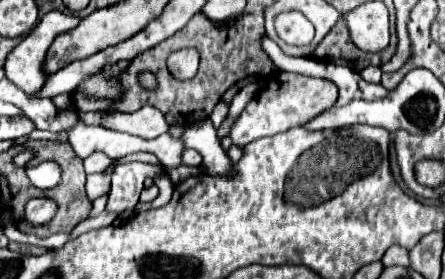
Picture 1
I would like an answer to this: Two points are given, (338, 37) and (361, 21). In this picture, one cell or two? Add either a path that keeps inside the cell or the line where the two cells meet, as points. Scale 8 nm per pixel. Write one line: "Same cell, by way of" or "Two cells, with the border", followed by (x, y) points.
Two cells, with the border (343, 25), (349, 30), (349, 37), (352, 39), (352, 42), (360, 50), (369, 53), (380, 53), (388, 48), (393, 30)

